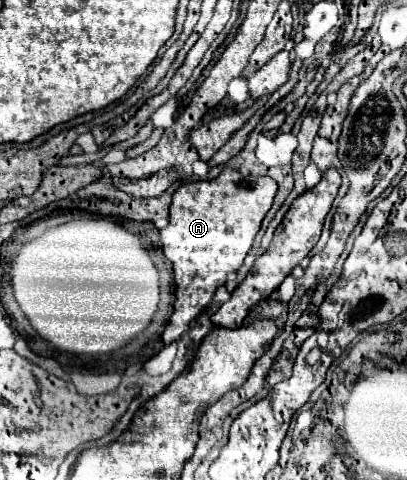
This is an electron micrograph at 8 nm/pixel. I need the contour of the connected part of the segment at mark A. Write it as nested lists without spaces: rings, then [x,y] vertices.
[[[224,167],[216,179],[182,183],[174,191],[170,221],[160,231],[162,251],[172,261],[176,279],[174,313],[162,335],[166,345],[188,331],[190,321],[200,313],[202,305],[212,301],[216,289],[226,283],[228,273],[242,267],[262,219],[272,207],[276,189],[272,177],[242,177],[236,169]]]

